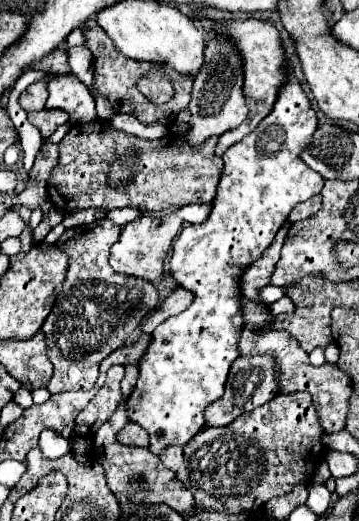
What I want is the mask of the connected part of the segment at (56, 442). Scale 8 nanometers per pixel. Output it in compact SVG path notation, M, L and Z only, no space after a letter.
M42 431L40 449L42 449L42 455L48 459L58 459L58 457L70 453L68 441L58 431Z

